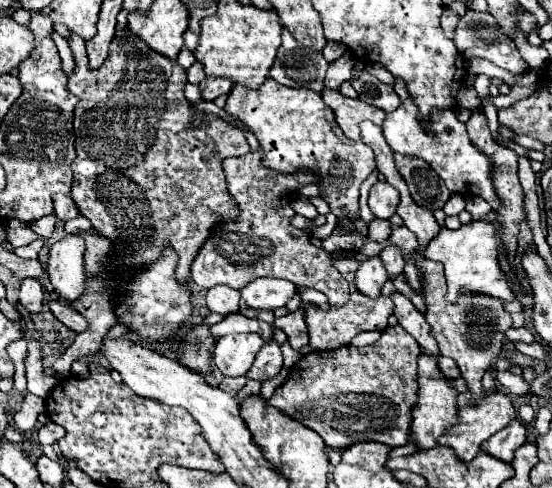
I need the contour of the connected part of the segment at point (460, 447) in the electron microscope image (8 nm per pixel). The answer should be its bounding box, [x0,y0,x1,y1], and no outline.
[437,392,515,462]

